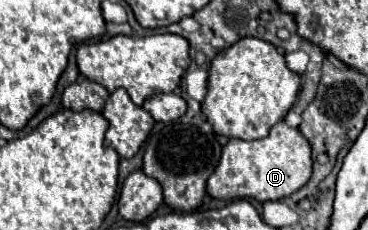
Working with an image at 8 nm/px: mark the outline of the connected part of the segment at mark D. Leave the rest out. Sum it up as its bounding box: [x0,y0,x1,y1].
[207,122,311,202]

